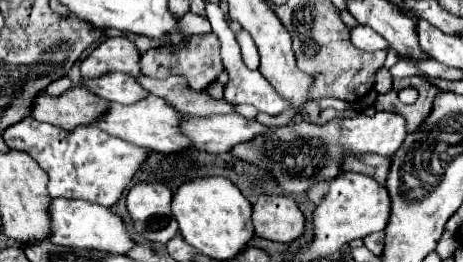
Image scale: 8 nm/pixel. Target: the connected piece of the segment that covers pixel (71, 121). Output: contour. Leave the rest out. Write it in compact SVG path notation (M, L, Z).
M73 87L61 97L51 97L47 91L39 93L31 117L63 129L75 129L79 125L93 125L107 107L109 103L105 99L85 87Z

